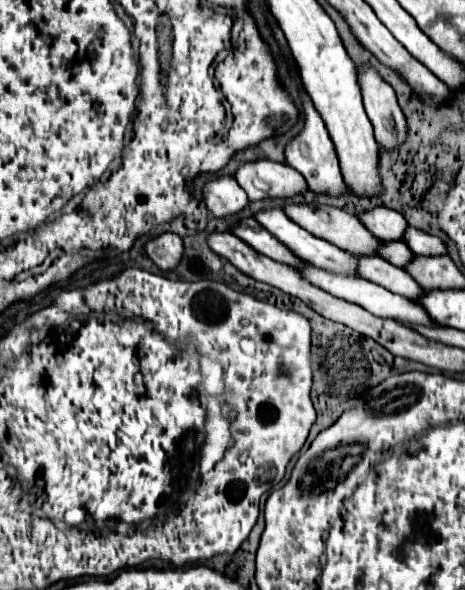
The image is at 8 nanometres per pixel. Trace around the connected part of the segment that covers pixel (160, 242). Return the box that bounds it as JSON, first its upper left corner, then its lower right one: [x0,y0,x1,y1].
[145,232,183,270]

